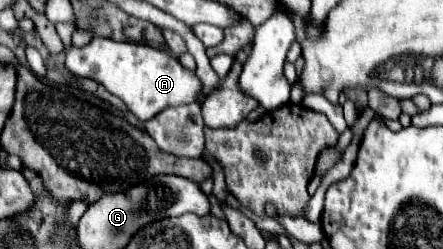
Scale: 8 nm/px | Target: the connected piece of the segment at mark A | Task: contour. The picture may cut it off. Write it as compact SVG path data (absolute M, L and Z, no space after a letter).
M94 37L84 47L70 45L66 49L66 67L78 77L88 77L102 83L112 95L120 97L128 111L142 123L150 121L166 107L196 103L206 97L204 85L194 71L182 67L170 51L142 43Z

